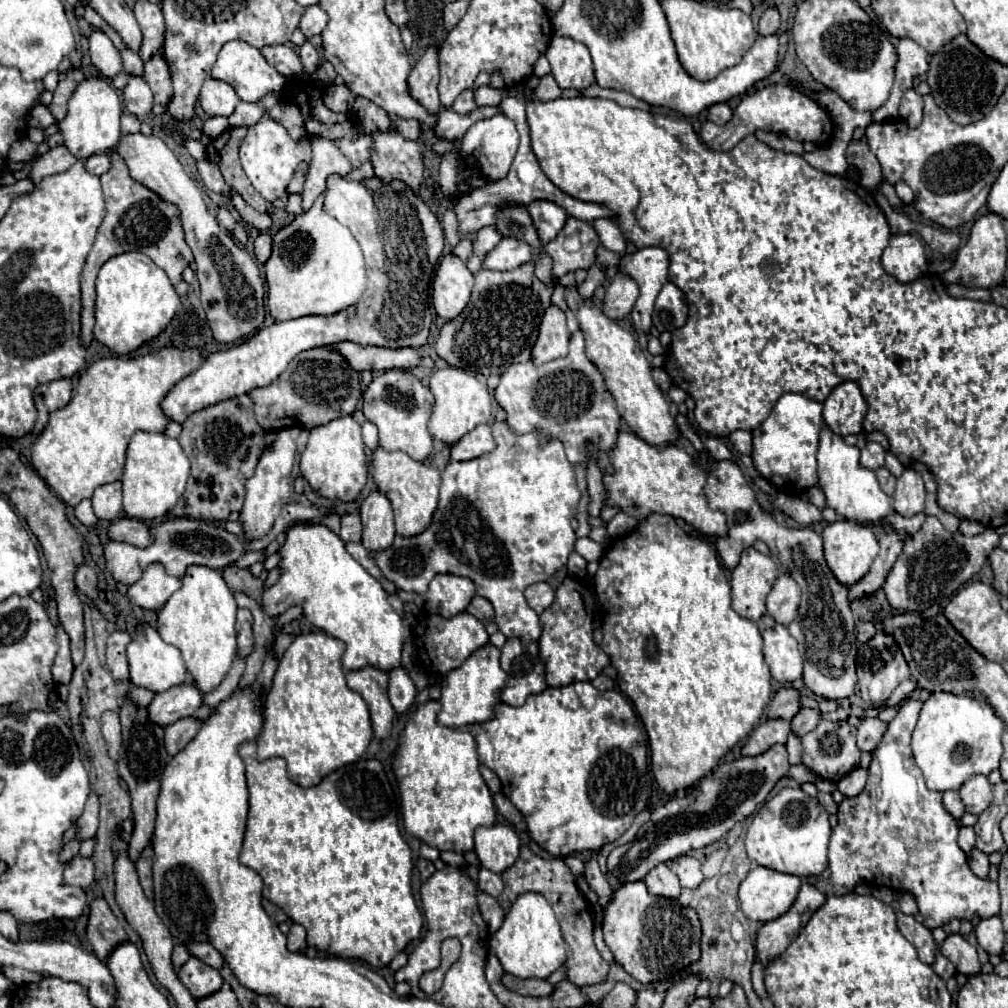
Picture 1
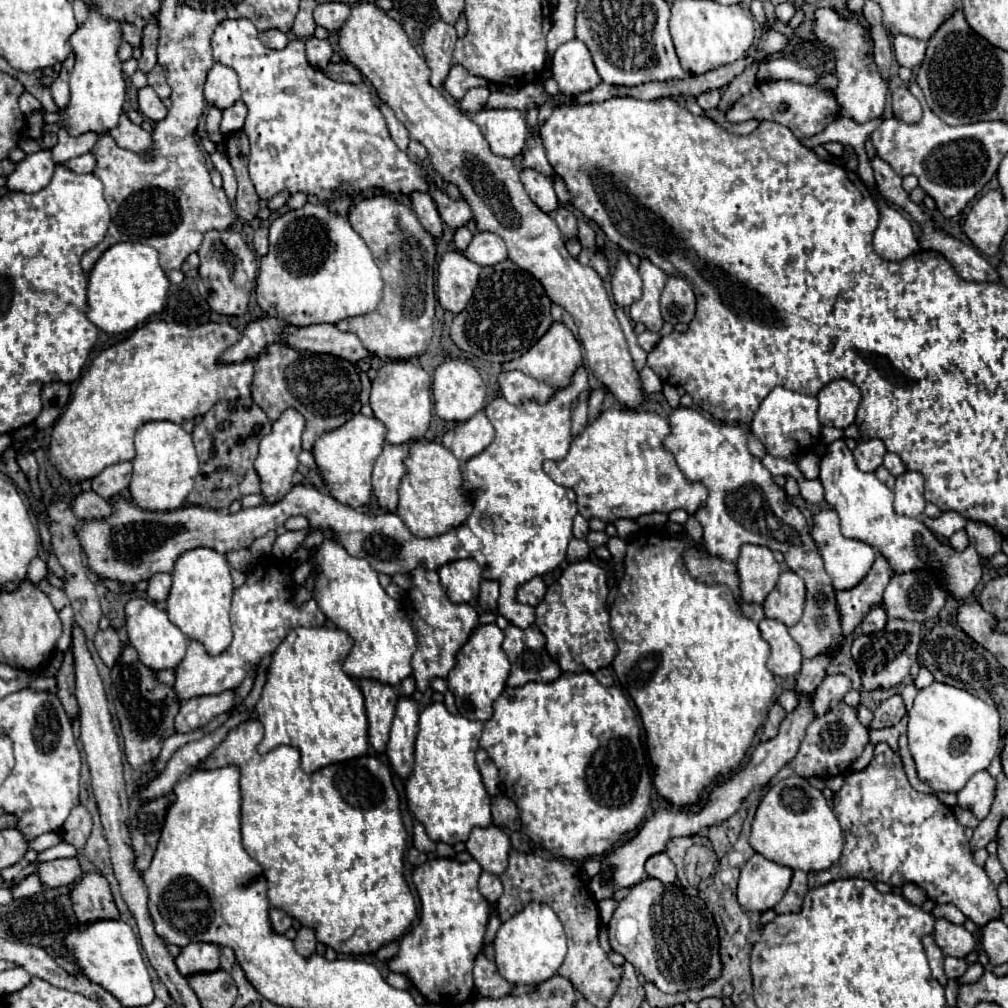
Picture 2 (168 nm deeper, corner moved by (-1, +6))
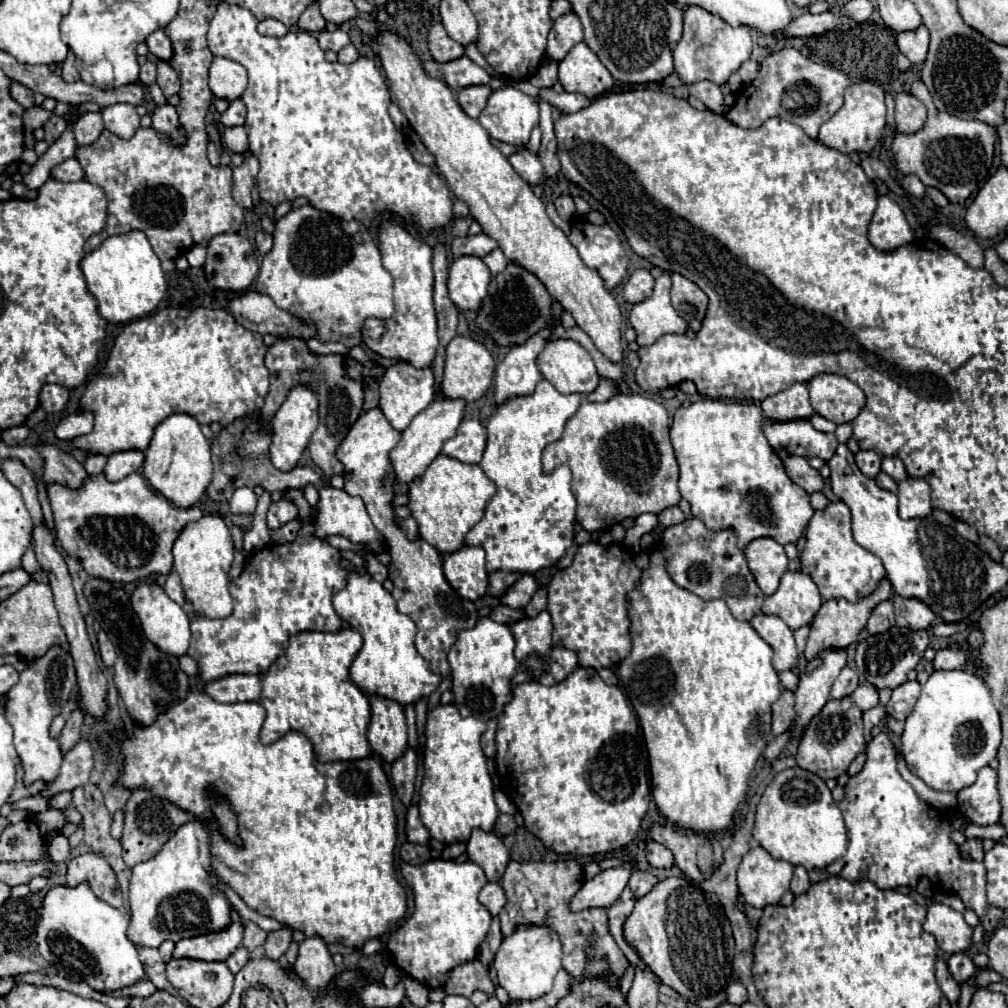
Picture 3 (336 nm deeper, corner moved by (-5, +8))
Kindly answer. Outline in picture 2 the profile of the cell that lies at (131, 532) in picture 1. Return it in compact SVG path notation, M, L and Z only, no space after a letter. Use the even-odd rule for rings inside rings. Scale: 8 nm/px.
M82 491L74 501L74 515L82 521L94 521L94 519L106 519L114 513L114 505L102 497L98 497L94 491Z

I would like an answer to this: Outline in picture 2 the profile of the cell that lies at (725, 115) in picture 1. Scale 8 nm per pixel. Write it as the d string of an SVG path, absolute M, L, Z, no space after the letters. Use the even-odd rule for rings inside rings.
M708 91L708 93L702 93L698 97L698 105L708 111L708 109L716 109L720 103L720 91Z

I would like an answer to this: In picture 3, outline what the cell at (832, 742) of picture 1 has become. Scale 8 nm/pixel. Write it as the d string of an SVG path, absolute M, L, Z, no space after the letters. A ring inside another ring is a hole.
M830 699L822 711L810 721L810 725L804 729L798 751L796 751L796 761L798 767L808 769L810 773L826 779L836 779L842 773L846 773L848 765L856 759L858 753L862 753L866 747L866 737L864 737L864 725L862 725L862 711L846 699Z

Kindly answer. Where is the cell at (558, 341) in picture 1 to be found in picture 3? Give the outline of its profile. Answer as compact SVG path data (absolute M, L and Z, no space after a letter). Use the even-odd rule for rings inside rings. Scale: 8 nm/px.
M552 339L538 355L538 367L560 393L590 395L600 381L590 353L570 339Z

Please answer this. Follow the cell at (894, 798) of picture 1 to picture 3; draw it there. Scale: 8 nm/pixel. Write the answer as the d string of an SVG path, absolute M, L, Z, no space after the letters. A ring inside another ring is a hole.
M881 732L870 739L864 769L856 777L850 777L844 791L846 795L838 807L848 829L848 851L824 871L810 871L812 883L838 875L852 883L870 879L876 887L896 889L916 887L920 877L928 877L934 885L960 895L966 909L972 909L980 917L986 935L1000 925L1004 911L990 907L986 901L984 865L960 857L958 845L950 839L950 819L924 803L914 787L902 779L896 767L894 745L886 733Z

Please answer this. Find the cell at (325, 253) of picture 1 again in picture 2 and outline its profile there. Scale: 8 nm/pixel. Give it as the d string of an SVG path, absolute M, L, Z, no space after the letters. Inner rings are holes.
M306 203L302 209L288 211L276 217L270 225L270 251L260 261L260 273L256 281L256 299L262 311L270 317L282 317L292 325L318 325L338 323L352 315L364 315L378 307L382 297L380 269L364 243L364 239L350 227L350 223L328 209L326 205Z

